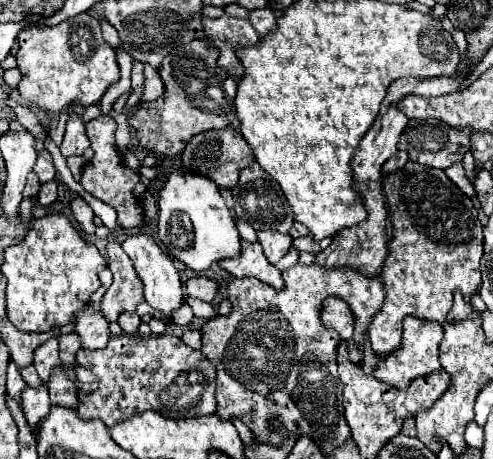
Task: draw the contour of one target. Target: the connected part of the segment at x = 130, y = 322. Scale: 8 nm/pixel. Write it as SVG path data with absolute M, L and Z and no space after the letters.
M123 312L123 314L119 316L117 324L121 326L121 330L123 330L125 334L133 334L133 332L137 332L137 328L139 328L139 324L141 324L141 318L139 318L135 312Z

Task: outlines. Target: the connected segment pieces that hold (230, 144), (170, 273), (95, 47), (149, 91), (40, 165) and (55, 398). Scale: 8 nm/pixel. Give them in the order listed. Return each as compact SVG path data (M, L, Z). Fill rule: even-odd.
M233 128L201 132L201 134L193 136L189 140L187 148L181 152L181 170L183 172L205 176L205 178L213 180L221 190L233 188L239 180L239 172L253 162L255 162L255 158L253 158L253 152L251 152L247 140L243 140L243 136Z
M137 234L137 236L129 236L123 244L123 250L125 254L133 260L133 266L137 270L137 276L141 278L143 282L143 292L145 292L145 302L161 312L169 322L173 320L173 312L177 308L181 308L181 304L185 302L185 294L183 294L183 288L181 288L181 280L179 280L179 274L173 266L173 260L157 246L157 242L145 234Z
M87 12L63 20L57 26L35 26L19 32L17 68L23 78L17 90L23 100L35 104L47 114L61 114L71 106L91 106L101 100L105 90L119 80L115 50L101 38L99 20Z
M147 64L147 66L145 66L145 84L143 84L143 96L141 96L139 104L143 104L143 102L153 102L153 100L161 98L163 94L165 94L165 86L163 86L163 80L161 80L159 72Z
M41 150L39 156L37 156L37 164L35 164L35 172L39 176L41 182L49 182L55 178L55 166L53 166L53 160L51 160L51 154L47 150Z
M61 366L55 368L55 372L51 374L51 380L47 382L47 388L49 388L51 402L55 406L63 406L63 408L77 410L79 398L77 398L75 382L69 376L65 376L65 370Z

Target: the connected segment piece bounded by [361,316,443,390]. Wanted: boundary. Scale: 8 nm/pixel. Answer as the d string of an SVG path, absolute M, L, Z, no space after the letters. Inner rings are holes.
M407 316L407 320L403 322L401 350L395 352L395 356L387 356L387 358L379 360L379 356L375 356L375 352L371 352L369 344L365 344L365 364L363 364L361 370L365 374L373 374L375 378L379 378L379 380L383 380L383 382L387 382L387 384L391 384L391 386L395 386L399 390L407 390L411 380L441 370L441 364L439 364L441 332L443 332L441 324Z

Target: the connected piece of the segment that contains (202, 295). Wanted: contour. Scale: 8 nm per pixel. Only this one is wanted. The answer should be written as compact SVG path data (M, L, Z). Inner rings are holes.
M197 276L197 278L189 278L185 282L185 290L191 298L199 298L203 302L209 302L213 304L215 296L219 294L219 284L211 278L205 278L205 276Z

